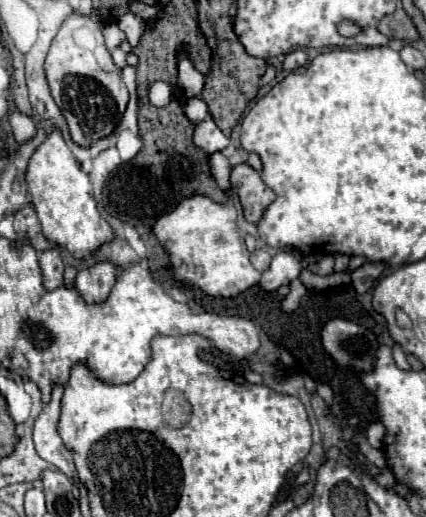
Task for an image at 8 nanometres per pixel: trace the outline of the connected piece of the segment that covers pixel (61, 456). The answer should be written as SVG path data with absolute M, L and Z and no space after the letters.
M55 386L51 394L51 402L43 408L39 418L35 420L35 430L33 430L33 440L39 456L59 468L67 478L79 486L81 482L77 480L77 470L73 464L71 452L63 446L57 424L59 424L59 406L61 406L61 396L63 396L63 386Z

